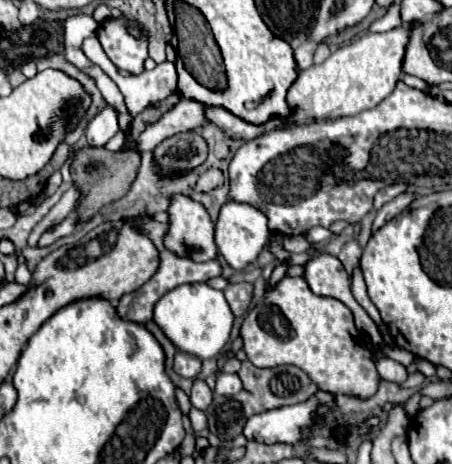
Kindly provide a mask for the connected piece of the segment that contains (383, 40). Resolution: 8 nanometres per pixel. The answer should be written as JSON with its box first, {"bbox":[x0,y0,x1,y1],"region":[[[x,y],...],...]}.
{"bbox":[212,24,410,140],"region":[[[402,24],[384,34],[366,34],[352,44],[338,48],[330,54],[322,64],[314,64],[308,70],[298,72],[298,78],[292,82],[286,102],[290,106],[290,116],[272,116],[264,124],[250,124],[226,108],[212,110],[212,122],[224,132],[228,138],[254,140],[266,132],[282,128],[286,124],[310,124],[318,120],[336,120],[342,116],[356,116],[364,110],[378,106],[390,92],[392,86],[402,76],[402,58],[408,44],[410,24]]]}

